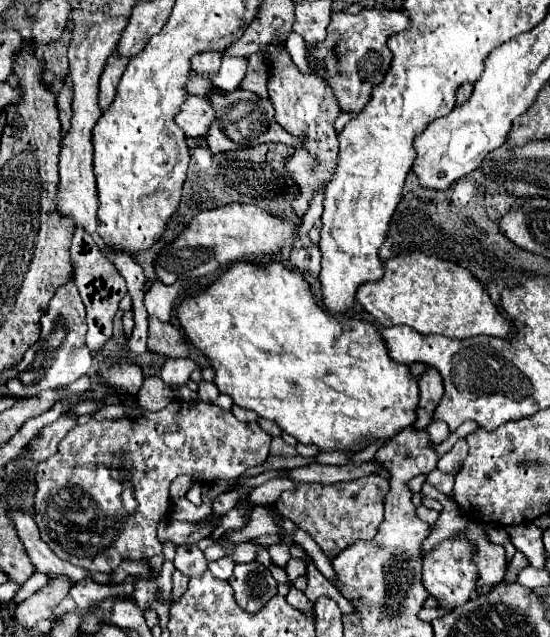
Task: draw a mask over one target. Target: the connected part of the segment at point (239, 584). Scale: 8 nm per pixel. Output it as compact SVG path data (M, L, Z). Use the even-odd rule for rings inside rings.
M259 562L237 564L229 584L235 592L235 602L249 614L257 614L257 610L261 610L277 594L277 580L271 570Z

